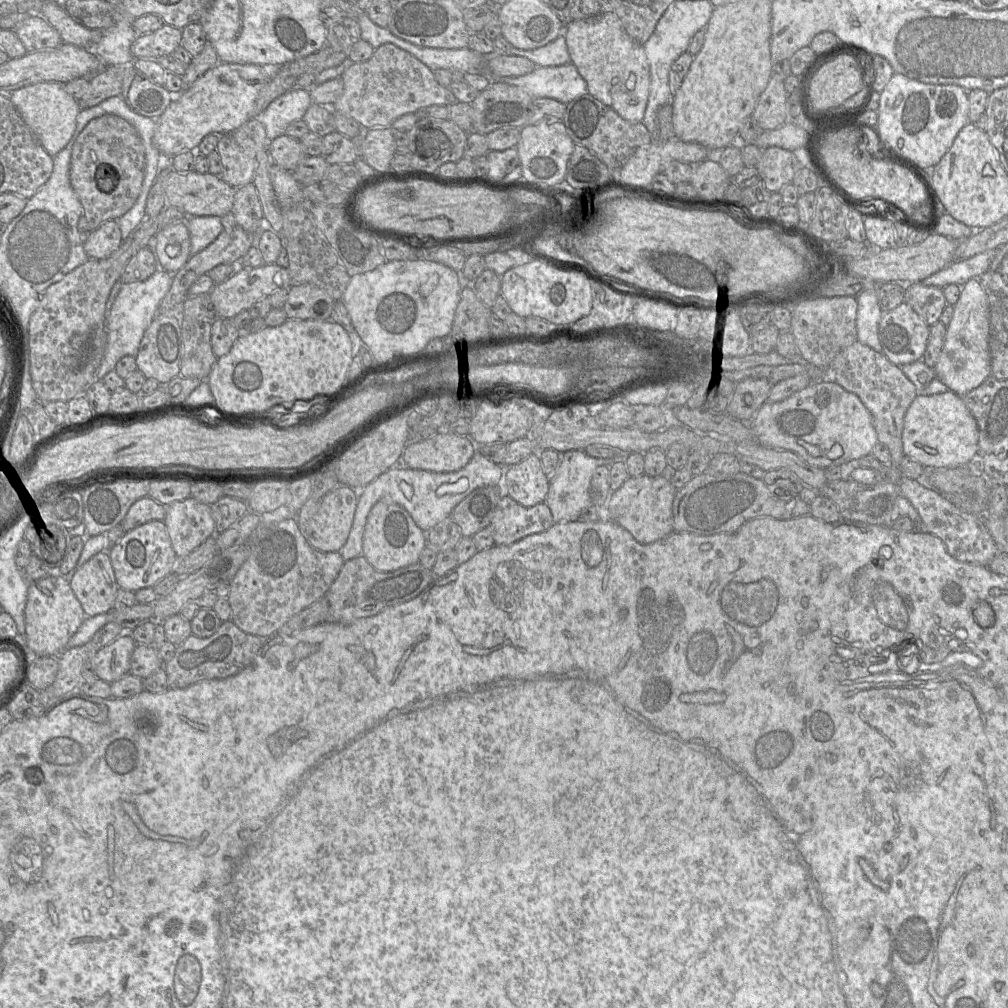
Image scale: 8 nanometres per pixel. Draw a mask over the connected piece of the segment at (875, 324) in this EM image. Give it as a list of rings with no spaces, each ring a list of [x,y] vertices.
[[[868,290],[857,297],[857,339],[876,352],[883,352],[879,339],[879,323],[883,316],[875,290]]]

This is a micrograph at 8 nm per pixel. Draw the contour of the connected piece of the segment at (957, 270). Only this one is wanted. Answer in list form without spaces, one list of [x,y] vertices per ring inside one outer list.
[[[988,250],[971,258],[953,261],[947,267],[924,279],[922,285],[944,288],[950,284],[963,286],[967,281],[979,277],[989,271],[995,257],[994,250]]]

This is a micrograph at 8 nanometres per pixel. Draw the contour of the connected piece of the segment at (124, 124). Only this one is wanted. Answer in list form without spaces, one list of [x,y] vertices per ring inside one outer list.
[[[114,114],[89,121],[74,143],[70,165],[70,182],[83,206],[89,230],[94,231],[108,220],[117,220],[133,207],[141,192],[145,166],[145,147],[132,124]]]

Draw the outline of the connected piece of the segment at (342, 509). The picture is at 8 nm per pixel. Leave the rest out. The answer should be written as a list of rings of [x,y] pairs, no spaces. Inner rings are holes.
[[[339,485],[322,499],[317,512],[302,526],[302,532],[313,548],[339,552],[346,543],[358,504],[358,491]]]

